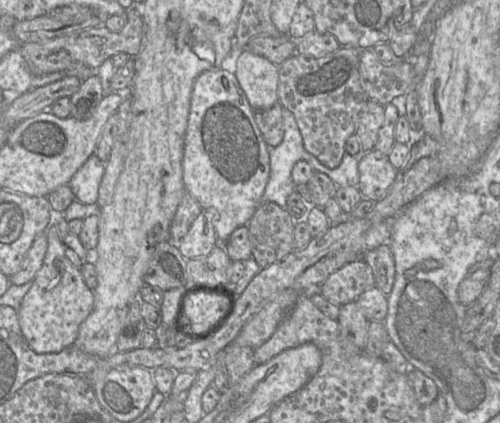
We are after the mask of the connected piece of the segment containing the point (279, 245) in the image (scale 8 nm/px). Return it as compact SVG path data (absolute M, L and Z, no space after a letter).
M259 204L247 227L252 257L261 269L284 259L294 250L295 225L290 213L278 204Z

